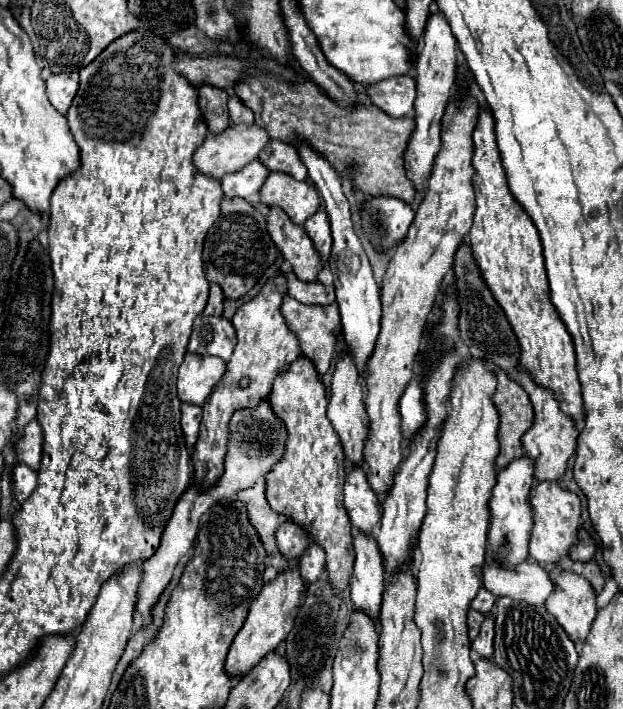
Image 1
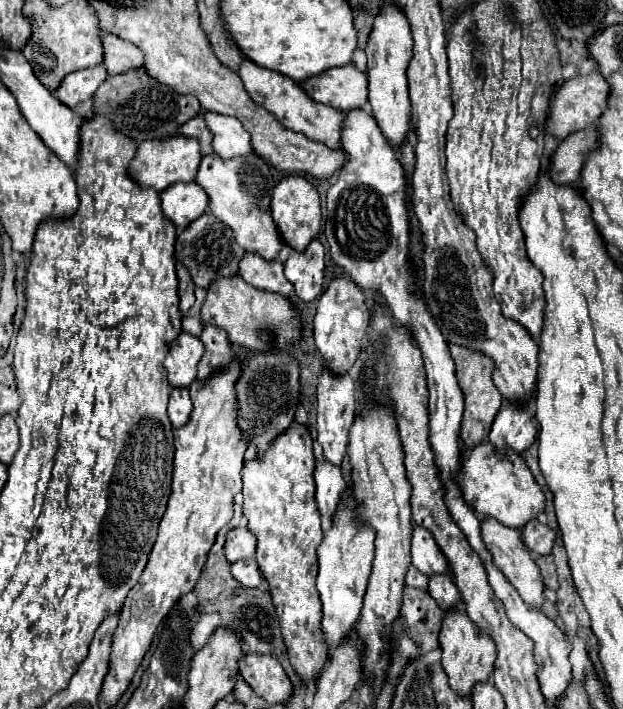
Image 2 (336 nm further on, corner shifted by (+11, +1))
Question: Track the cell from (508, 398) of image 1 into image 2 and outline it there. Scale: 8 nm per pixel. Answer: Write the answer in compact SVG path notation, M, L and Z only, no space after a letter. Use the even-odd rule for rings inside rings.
M449 343L449 351L451 351L451 357L455 361L457 381L459 381L459 387L463 391L463 397L465 397L465 411L463 411L463 421L461 421L461 441L465 447L473 449L489 433L491 423L493 423L493 419L495 419L495 415L503 403L503 397L491 381L493 361L489 357L485 357L483 353L471 351L463 345L453 345L453 343Z

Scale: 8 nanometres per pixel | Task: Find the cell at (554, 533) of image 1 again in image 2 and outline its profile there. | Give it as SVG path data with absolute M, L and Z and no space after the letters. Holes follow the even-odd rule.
M485 439L483 445L475 449L461 451L461 473L457 473L457 485L471 509L477 513L479 519L495 517L505 527L521 529L525 521L535 519L537 513L545 509L545 495L537 481L533 479L529 467L519 457L519 453L509 453L509 457L499 457L493 449L491 441Z

